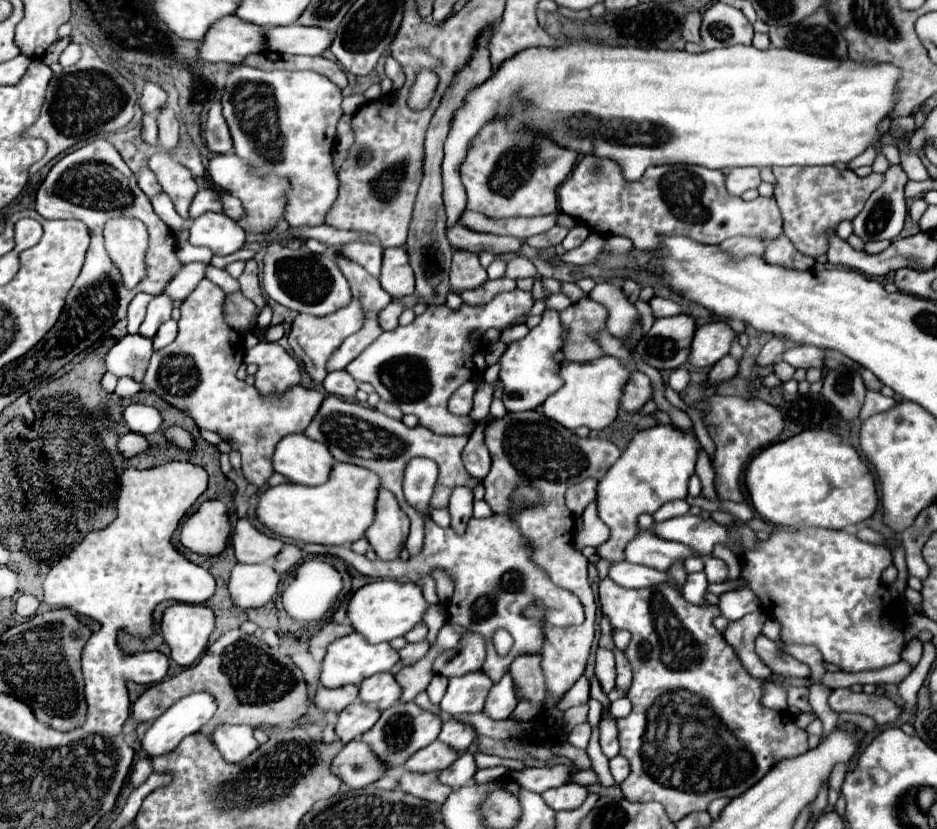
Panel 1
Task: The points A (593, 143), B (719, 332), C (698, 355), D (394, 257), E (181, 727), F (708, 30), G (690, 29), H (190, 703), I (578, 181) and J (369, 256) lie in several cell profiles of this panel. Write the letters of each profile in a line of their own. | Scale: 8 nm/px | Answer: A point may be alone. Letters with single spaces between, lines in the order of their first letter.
A
B C
D
E H
F
G
I
J

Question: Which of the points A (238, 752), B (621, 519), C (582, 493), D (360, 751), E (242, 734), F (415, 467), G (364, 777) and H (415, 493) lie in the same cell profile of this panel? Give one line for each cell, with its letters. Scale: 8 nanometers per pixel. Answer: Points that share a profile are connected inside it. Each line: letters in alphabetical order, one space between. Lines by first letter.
A E
B
C
D G
F H

